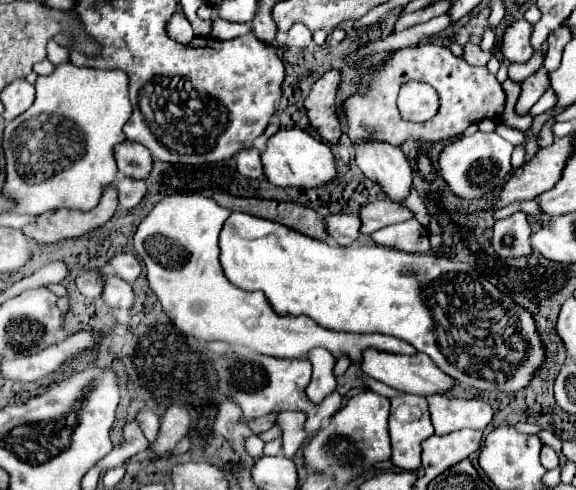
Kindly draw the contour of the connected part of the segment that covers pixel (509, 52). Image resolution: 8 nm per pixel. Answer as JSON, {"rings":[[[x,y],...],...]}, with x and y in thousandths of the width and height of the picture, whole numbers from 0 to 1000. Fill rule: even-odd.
{"rings":[[[913,39],[889,47],[872,80],[872,112],[889,129],[913,129],[924,116],[920,71],[924,51]]]}

